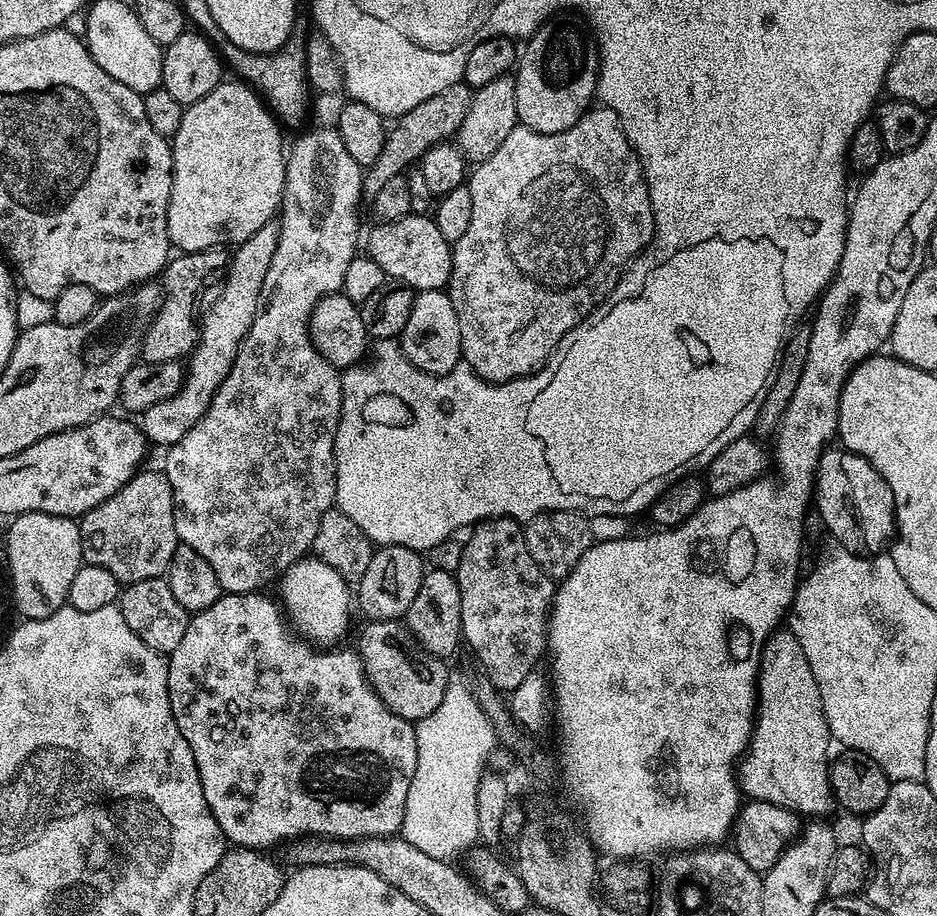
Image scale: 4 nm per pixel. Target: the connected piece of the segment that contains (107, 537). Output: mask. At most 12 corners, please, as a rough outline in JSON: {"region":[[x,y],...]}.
{"region":[[163,471],[78,520],[84,560],[125,585],[163,577],[178,543]]}

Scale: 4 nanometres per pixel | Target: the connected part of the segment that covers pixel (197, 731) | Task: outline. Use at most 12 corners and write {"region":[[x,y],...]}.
{"region":[[220,595],[167,657],[242,848],[397,835],[413,721]]}

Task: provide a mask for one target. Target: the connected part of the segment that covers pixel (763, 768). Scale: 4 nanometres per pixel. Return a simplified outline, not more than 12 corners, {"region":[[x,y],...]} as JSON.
{"region":[[791,630],[764,643],[748,800],[834,808],[830,733]]}

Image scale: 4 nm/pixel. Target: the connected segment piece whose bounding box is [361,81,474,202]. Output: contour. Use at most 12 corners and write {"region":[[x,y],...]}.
{"region":[[473,91],[426,98],[387,131],[363,171],[365,201],[459,133]]}

